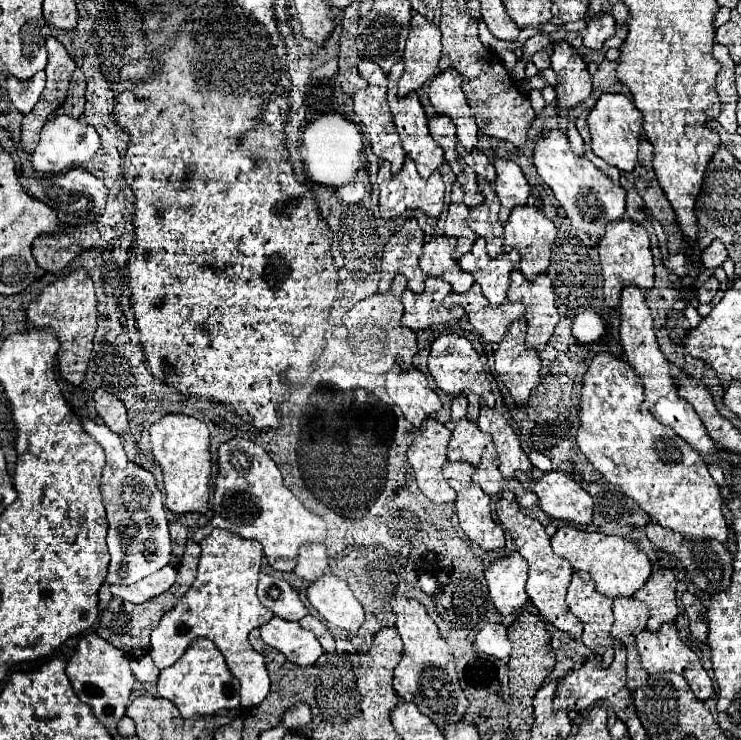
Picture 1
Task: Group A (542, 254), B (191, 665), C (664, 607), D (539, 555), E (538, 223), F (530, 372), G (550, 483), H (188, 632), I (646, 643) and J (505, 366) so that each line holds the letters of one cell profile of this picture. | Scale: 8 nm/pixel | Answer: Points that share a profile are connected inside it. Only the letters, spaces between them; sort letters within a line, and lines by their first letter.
A E
B
C
D
F J
G
H
I

